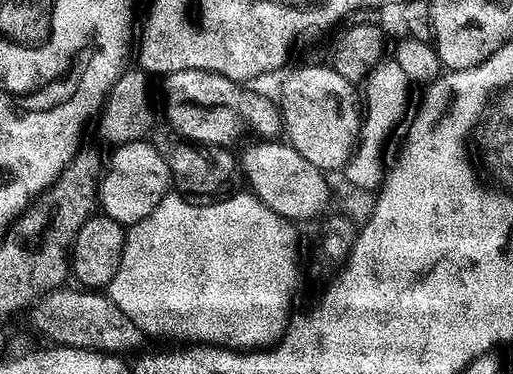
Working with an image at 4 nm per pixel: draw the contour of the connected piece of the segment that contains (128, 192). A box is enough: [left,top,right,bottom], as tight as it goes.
[98,139,170,226]

